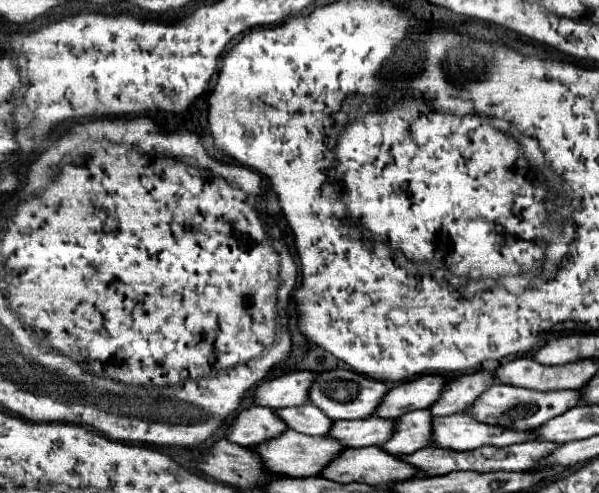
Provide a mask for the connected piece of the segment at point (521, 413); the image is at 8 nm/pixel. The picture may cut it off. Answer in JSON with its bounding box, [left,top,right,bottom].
[468,383,582,429]

